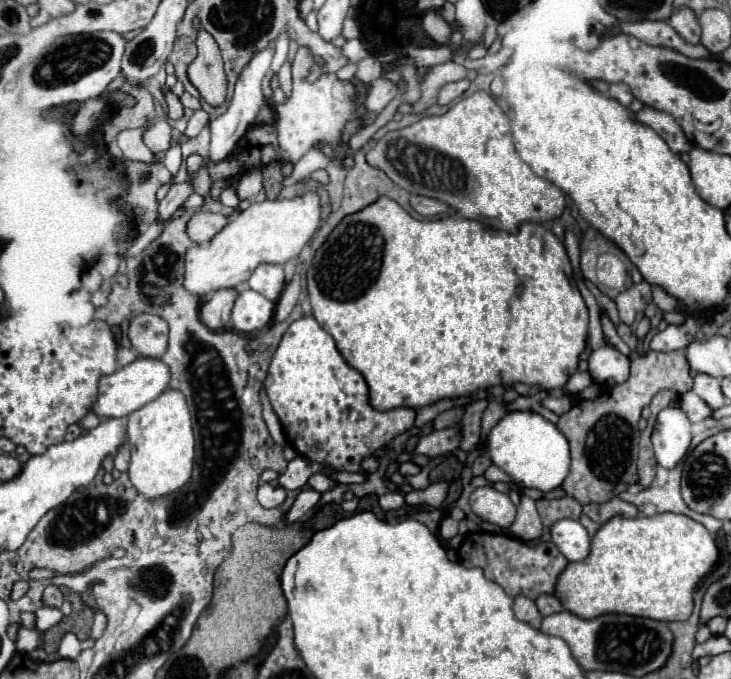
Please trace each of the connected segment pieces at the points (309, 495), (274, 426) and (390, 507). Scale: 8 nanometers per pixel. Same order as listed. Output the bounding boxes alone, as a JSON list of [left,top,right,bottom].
[[287,489,321,523],[261,391,287,445],[379,491,405,511]]

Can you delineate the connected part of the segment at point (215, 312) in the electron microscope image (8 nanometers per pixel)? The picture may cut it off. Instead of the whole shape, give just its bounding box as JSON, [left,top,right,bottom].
[201,289,237,329]

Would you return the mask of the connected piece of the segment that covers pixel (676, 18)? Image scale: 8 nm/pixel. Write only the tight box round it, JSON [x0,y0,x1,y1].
[669,9,701,45]

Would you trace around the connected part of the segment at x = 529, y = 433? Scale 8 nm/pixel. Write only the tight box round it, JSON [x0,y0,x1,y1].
[487,411,569,493]

